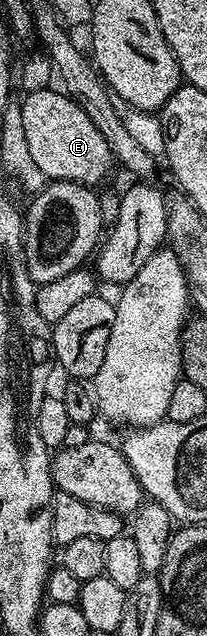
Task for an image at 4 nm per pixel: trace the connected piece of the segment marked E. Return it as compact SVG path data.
M56 87L27 94L20 103L21 131L38 171L52 181L73 181L100 187L114 169L114 158L102 131L90 123L90 115L78 107L67 93Z

